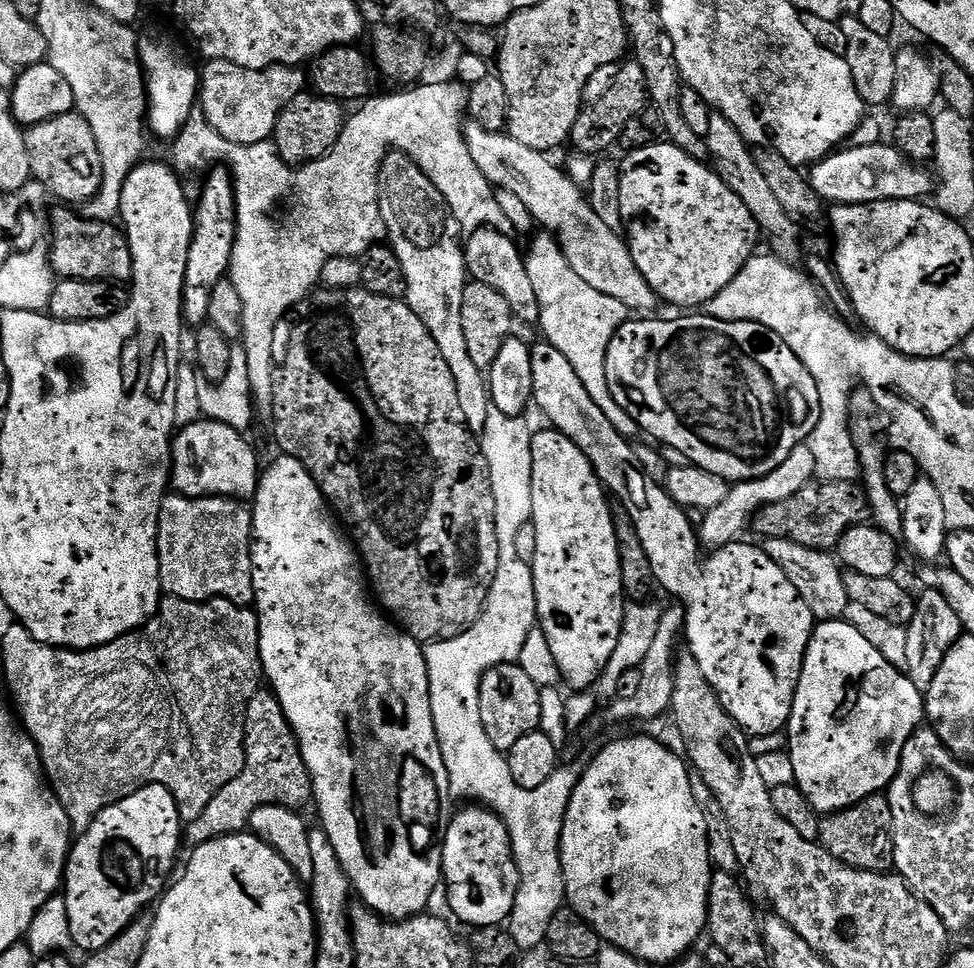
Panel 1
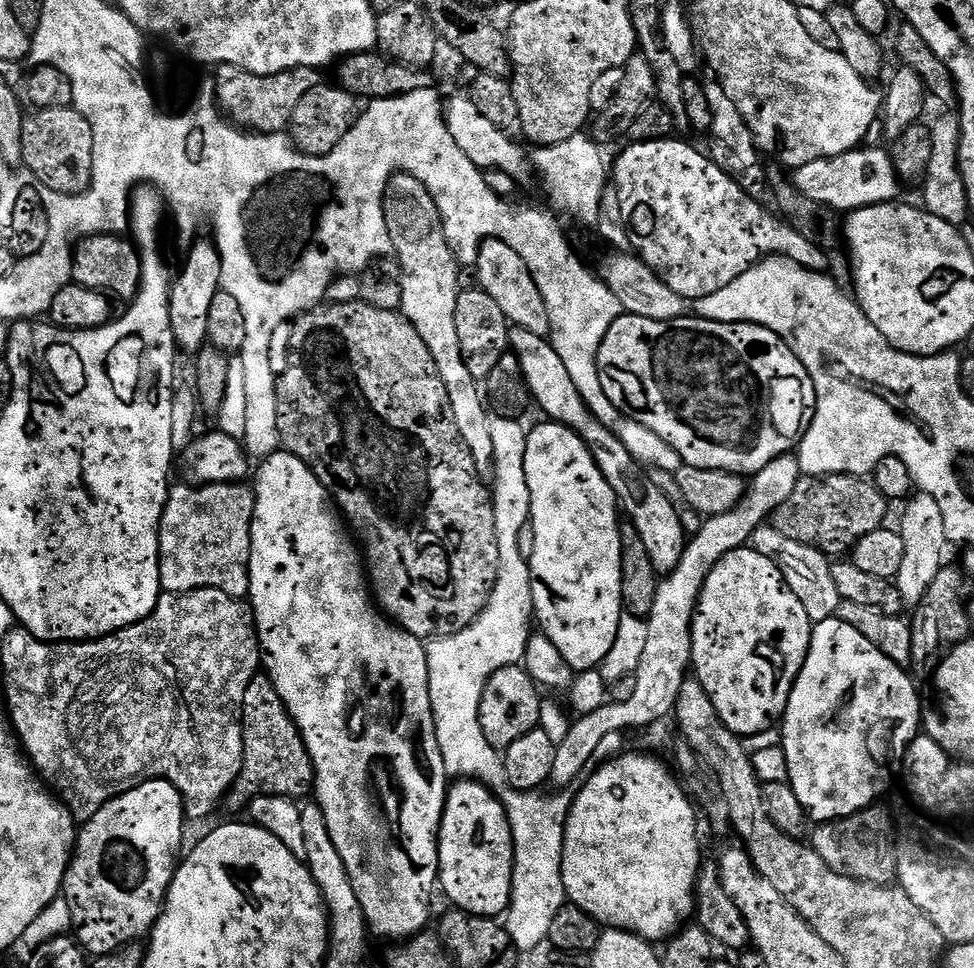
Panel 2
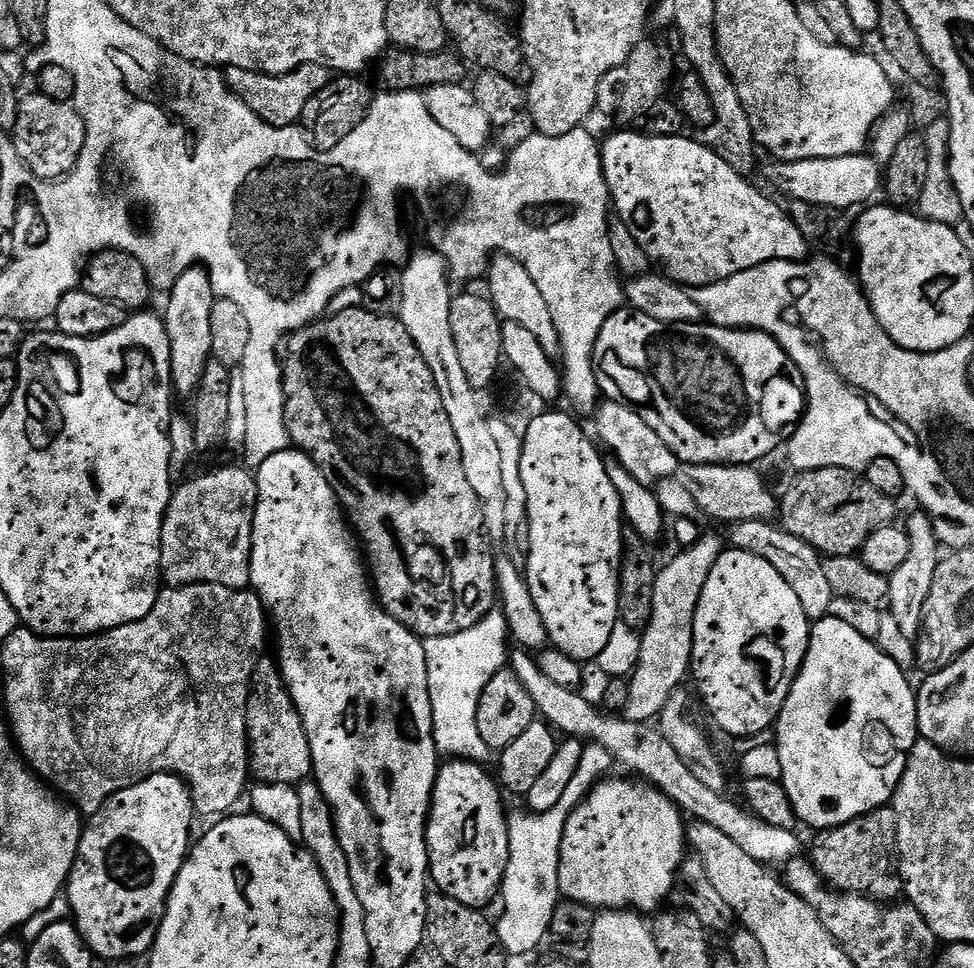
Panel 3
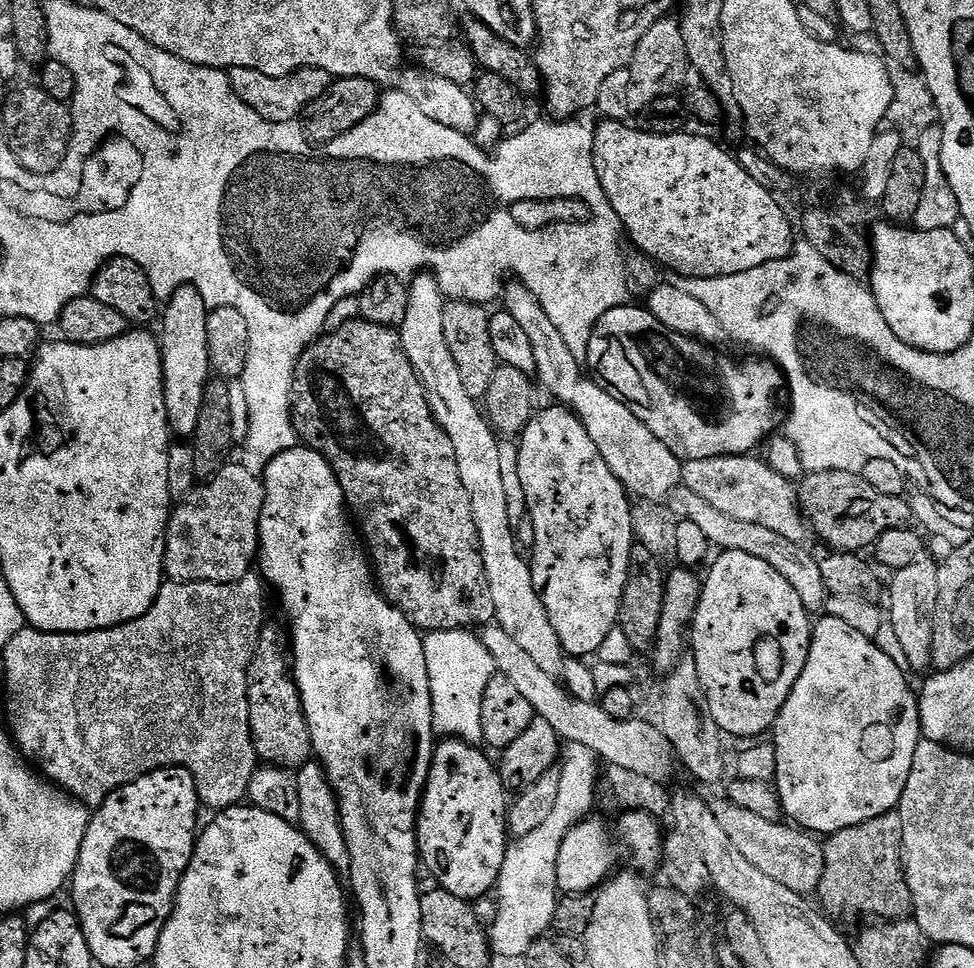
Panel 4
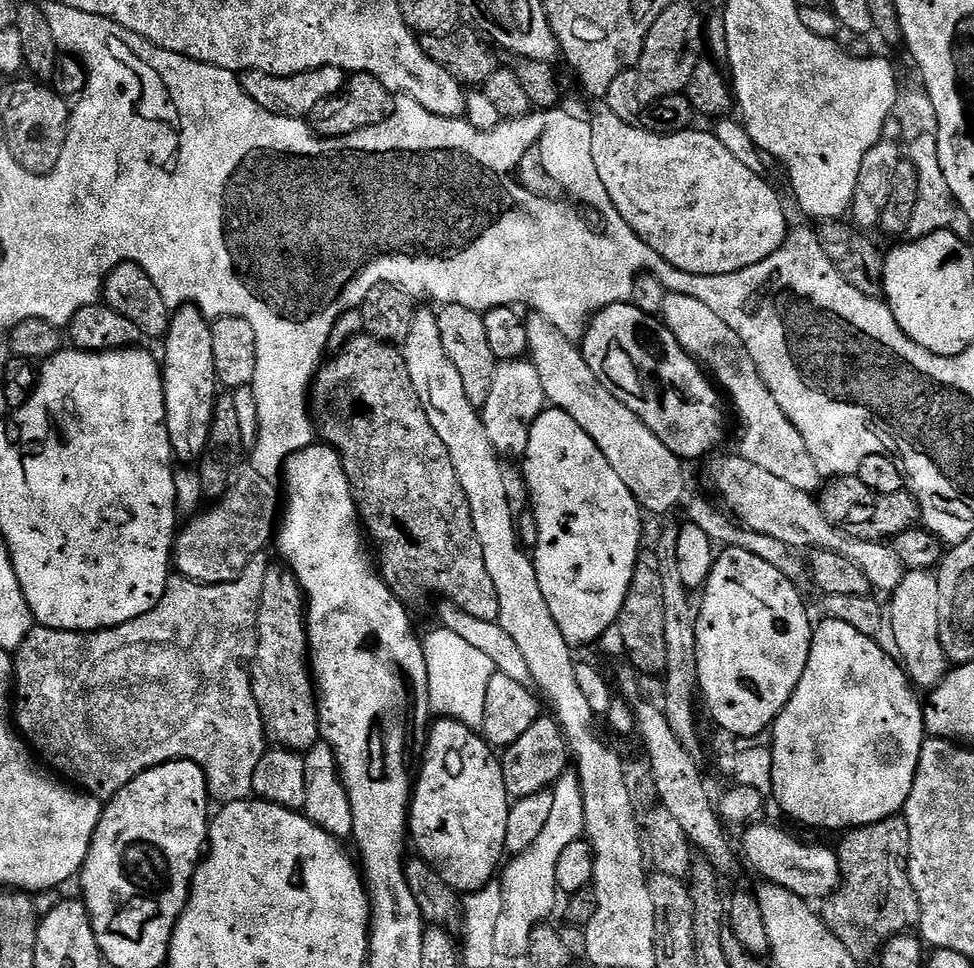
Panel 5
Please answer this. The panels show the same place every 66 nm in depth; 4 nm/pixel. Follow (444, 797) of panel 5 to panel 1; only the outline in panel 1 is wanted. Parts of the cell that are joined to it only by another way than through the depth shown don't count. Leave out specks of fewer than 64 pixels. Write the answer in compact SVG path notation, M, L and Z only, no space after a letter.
M464 806L461 808L464 809L462 809L461 812L449 822L448 829L446 829L446 824L446 827L442 832L442 851L440 854L442 862L444 863L442 884L445 889L448 887L448 904L452 907L453 914L456 915L462 923L469 924L469 929L475 930L478 928L495 928L503 925L505 921L511 917L512 911L514 910L514 902L516 901L518 886L520 885L520 875L518 874L518 866L516 865L516 855L512 853L512 843L510 842L508 828L500 821L500 817L497 816L491 808L485 808L483 806Z

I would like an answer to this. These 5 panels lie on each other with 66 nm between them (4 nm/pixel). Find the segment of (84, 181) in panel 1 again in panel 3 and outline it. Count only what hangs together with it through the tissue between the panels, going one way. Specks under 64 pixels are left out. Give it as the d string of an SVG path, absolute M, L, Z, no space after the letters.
M43 94L24 96L19 101L17 122L10 137L18 158L42 180L58 181L70 175L79 162L86 142L84 118L71 103Z

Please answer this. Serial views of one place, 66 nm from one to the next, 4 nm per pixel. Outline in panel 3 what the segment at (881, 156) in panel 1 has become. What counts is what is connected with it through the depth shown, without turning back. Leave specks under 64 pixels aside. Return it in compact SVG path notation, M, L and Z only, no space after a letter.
M871 155L843 156L826 160L803 160L790 162L776 160L768 162L764 168L764 180L773 188L773 193L781 192L788 200L810 202L814 206L827 208L859 209L867 205L876 195L882 192L882 168Z

